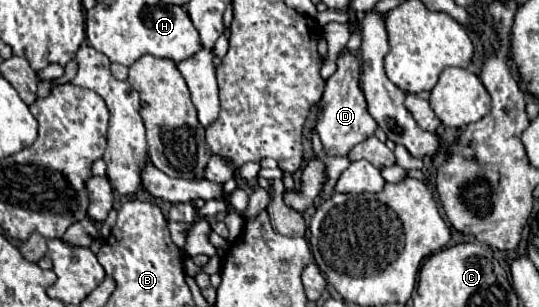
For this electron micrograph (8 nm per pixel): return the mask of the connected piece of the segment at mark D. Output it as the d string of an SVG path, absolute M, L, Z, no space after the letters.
M344 50L338 60L336 72L326 80L324 94L318 102L318 118L316 118L316 134L320 134L320 142L326 156L346 156L356 144L364 142L378 128L374 118L366 110L366 100L360 88L360 60L354 52Z

